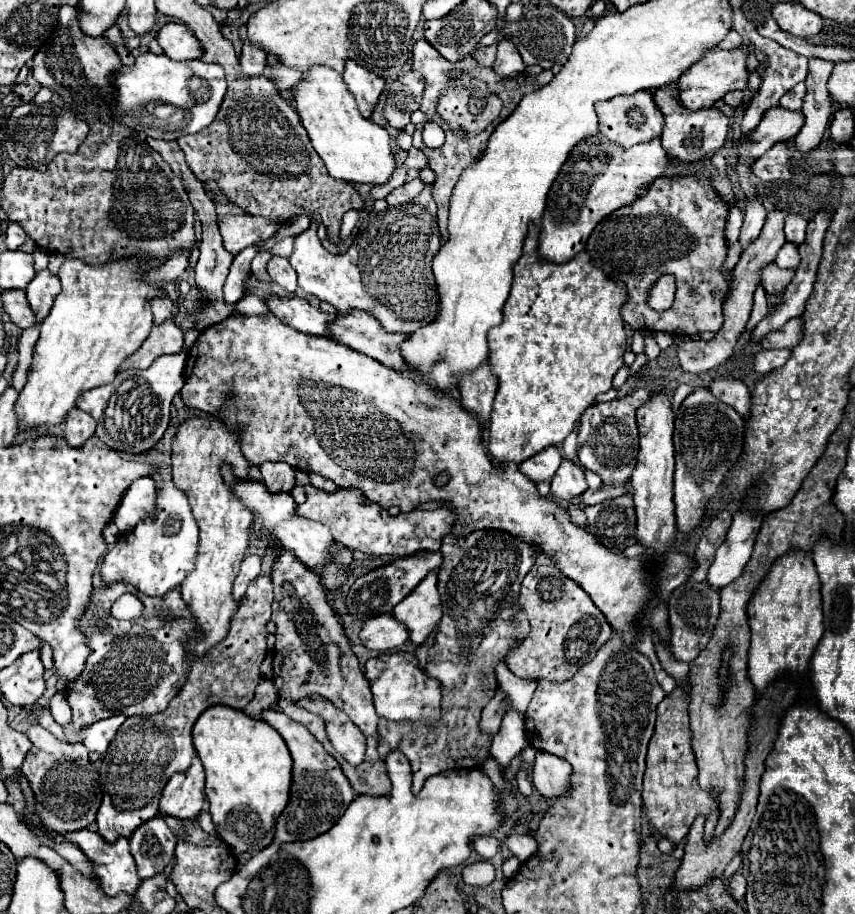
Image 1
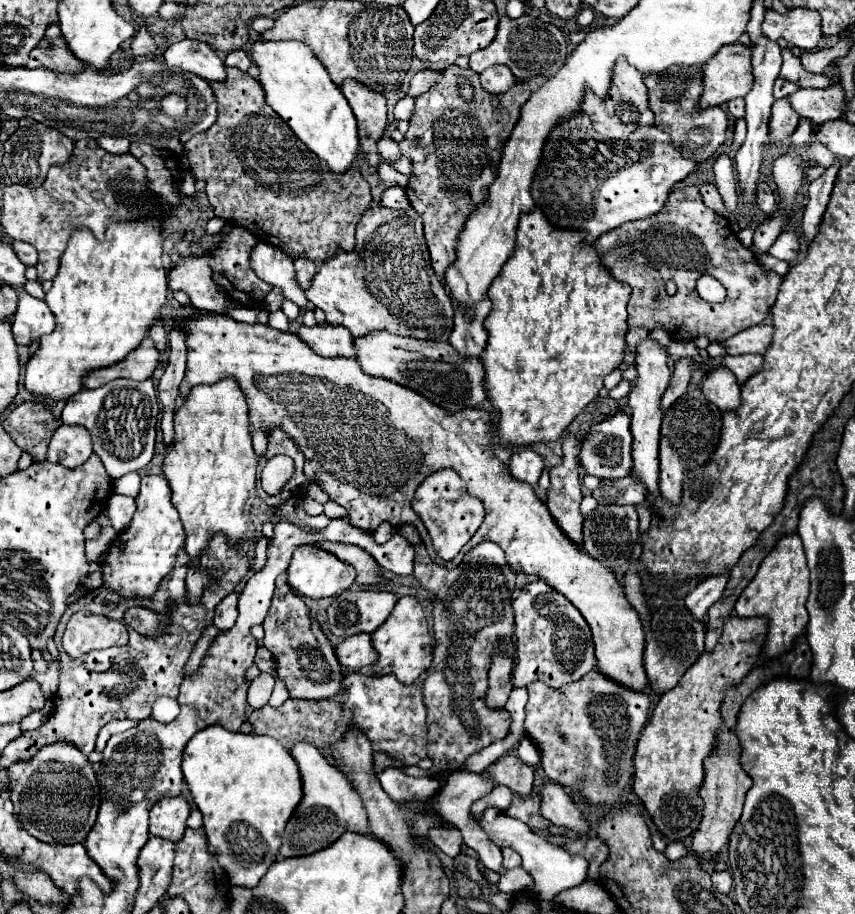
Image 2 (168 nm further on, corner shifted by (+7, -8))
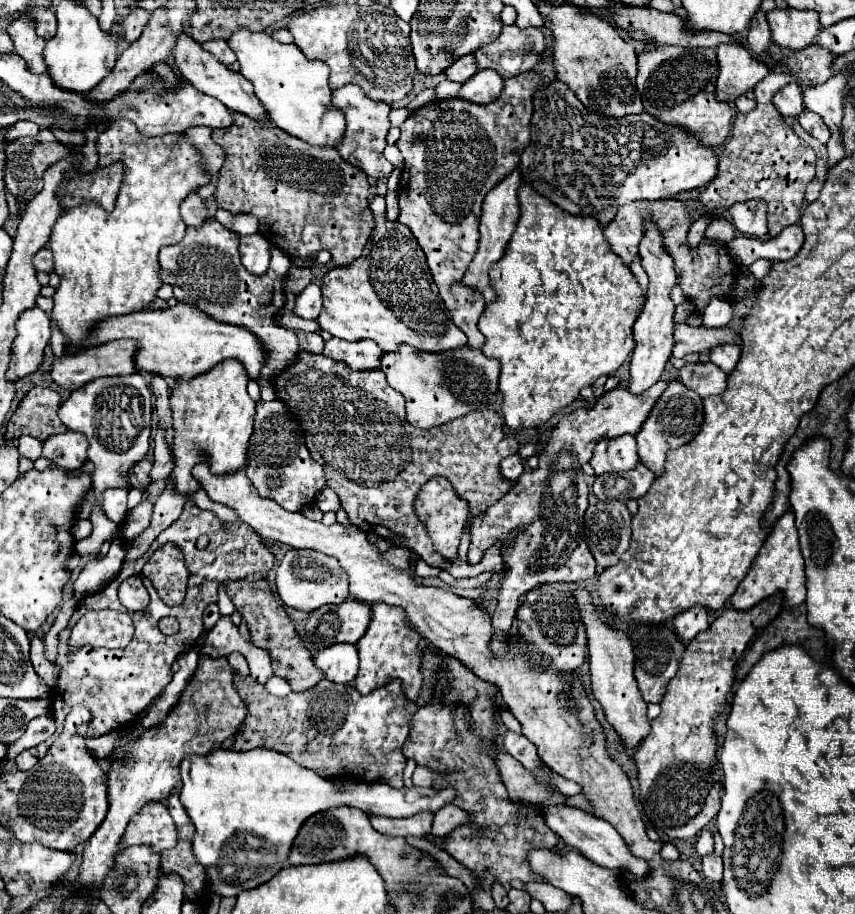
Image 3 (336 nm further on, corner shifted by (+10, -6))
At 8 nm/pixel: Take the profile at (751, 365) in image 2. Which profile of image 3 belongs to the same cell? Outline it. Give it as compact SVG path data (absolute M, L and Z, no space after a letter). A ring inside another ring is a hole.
M719 345L717 349L709 351L711 363L715 363L725 373L731 373L735 369L735 365L739 361L739 355L741 355L741 347L739 345Z

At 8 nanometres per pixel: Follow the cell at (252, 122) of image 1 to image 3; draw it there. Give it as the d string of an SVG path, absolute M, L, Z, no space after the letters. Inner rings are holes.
M233 113L233 119L235 119L233 127L213 131L213 141L227 151L227 159L223 169L219 171L217 193L215 193L219 207L231 213L255 215L259 219L261 235L269 243L289 253L291 259L295 257L307 259L317 251L327 249L331 253L333 265L341 267L361 257L361 251L375 227L375 219L369 209L367 175L361 169L347 163L337 153L337 149L325 151L321 147L311 147L291 137L289 133L281 131L279 127L251 121L241 113Z

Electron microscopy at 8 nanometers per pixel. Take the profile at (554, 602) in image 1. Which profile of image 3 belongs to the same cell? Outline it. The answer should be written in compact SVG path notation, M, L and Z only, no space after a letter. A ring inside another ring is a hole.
M553 585L535 587L525 595L523 603L517 609L517 631L525 641L533 643L535 649L545 653L557 671L577 671L585 661L587 635L579 609L565 591Z

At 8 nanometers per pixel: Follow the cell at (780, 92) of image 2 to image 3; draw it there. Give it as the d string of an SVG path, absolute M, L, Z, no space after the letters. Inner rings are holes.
M771 71L761 83L757 83L755 97L757 107L749 113L739 113L729 141L719 157L719 175L699 193L693 211L719 217L735 203L749 199L761 199L767 203L767 227L769 237L777 237L783 227L801 219L801 207L805 199L807 183L815 177L815 151L799 139L793 129L771 103L771 97L787 83L801 83L795 75Z

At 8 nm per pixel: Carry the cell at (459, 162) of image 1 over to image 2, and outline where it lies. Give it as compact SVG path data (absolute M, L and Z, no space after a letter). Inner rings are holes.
M450 65L442 71L438 83L428 93L416 97L410 129L400 143L400 151L412 161L412 177L406 191L410 205L424 219L424 235L432 267L440 277L444 275L444 267L456 259L456 237L464 225L464 217L468 217L468 211L472 211L476 203L486 199L484 191L488 191L494 181L500 163L500 149L518 121L520 107L538 87L538 81L530 79L522 85L516 83L506 93L490 95L488 91L482 91L484 87L480 85L480 75L476 71ZM458 75L466 75L474 85L474 101L470 105L456 93Z

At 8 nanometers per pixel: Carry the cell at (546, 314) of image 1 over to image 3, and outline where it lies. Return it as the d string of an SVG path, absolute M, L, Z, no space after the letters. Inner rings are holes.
M521 185L521 189L519 189L519 209L521 209L521 215L519 215L515 233L513 233L509 245L505 247L503 257L491 269L491 283L493 283L493 289L495 289L495 299L485 307L483 315L479 317L479 331L487 339L485 345L483 345L483 355L489 357L489 359L499 359L501 361L499 391L503 393L501 411L503 411L505 423L511 429L529 429L529 427L537 427L537 425L545 423L557 411L571 405L573 399L579 395L579 391L583 387L589 387L601 375L615 373L623 365L623 361L631 355L633 345L635 345L635 341L633 341L633 323L635 323L637 315L643 309L645 297L643 297L643 289L637 283L631 269L621 261L621 257L613 255L609 243L603 237L603 229L597 223L597 219L593 219L593 217L573 217L571 213L563 213L563 209L557 209L557 205L553 205L551 201L545 201L545 197L541 197L529 185Z

